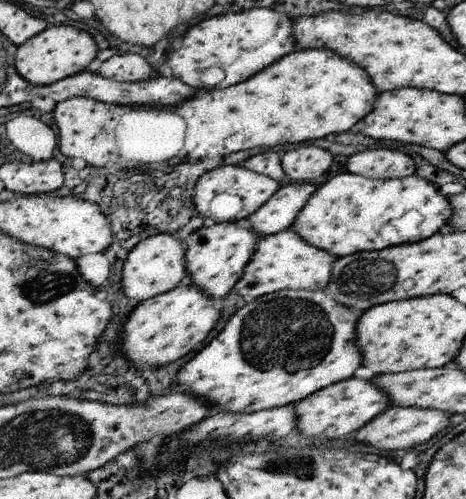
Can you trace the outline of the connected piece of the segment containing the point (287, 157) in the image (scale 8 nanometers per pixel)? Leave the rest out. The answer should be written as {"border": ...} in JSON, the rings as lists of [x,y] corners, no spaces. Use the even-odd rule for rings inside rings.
{"border":[[[304,144],[284,154],[283,167],[289,182],[294,180],[294,183],[309,183],[314,182],[324,172],[328,172],[332,160],[334,158],[328,150],[316,148],[312,144]]]}

